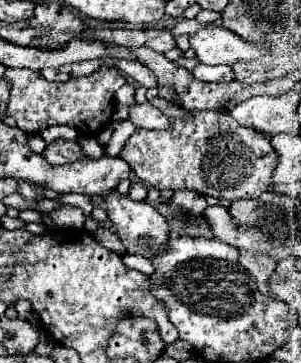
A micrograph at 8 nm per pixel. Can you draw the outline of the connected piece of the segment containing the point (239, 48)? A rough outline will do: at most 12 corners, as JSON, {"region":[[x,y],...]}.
{"region":[[227,28],[189,34],[203,64],[233,64],[265,54]]}

